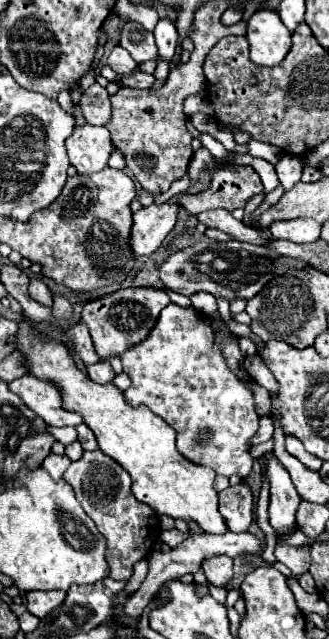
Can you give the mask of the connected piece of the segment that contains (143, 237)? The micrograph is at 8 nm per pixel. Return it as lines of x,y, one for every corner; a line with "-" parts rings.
176,195
162,205
142,207
140,211
134,213
134,223
130,231
130,249
136,257
150,255
162,245
166,235
176,225
178,209
180,205

